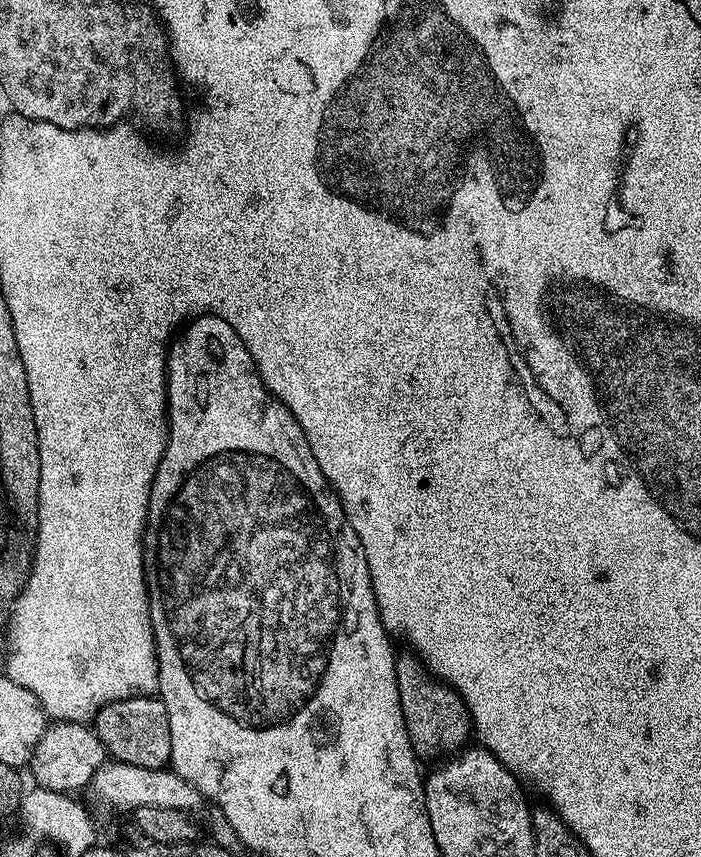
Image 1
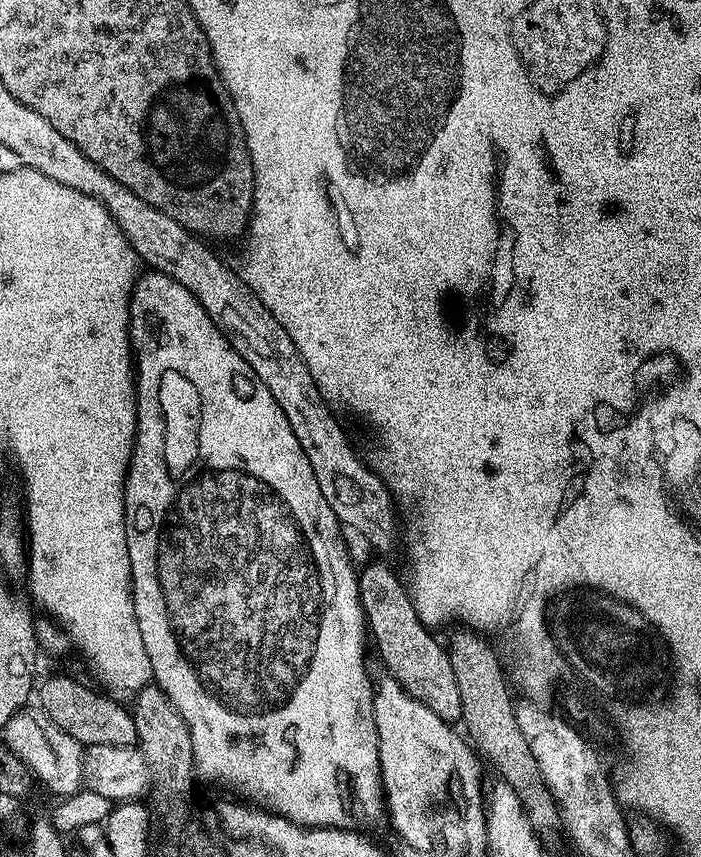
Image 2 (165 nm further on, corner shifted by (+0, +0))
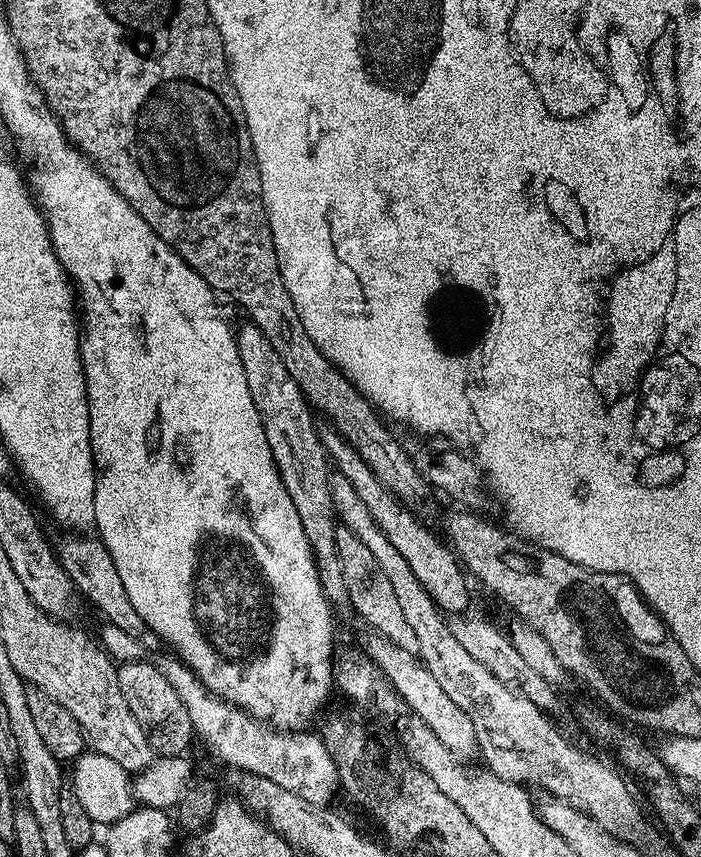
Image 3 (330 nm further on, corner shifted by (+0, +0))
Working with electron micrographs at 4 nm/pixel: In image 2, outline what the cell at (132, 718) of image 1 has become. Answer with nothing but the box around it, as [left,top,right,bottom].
[38,676,136,746]

